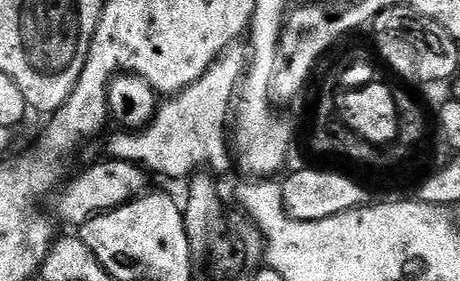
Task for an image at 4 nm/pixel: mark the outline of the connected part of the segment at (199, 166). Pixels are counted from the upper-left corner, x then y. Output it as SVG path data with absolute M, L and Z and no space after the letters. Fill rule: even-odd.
M236 49L229 50L194 85L175 97L165 98L145 126L114 136L108 143L107 154L114 159L136 163L153 176L165 175L168 179L187 180L205 169L217 173L228 166L231 168L234 159L230 154L230 135L224 130L227 127L229 130L234 96L245 71L245 60L240 60Z

